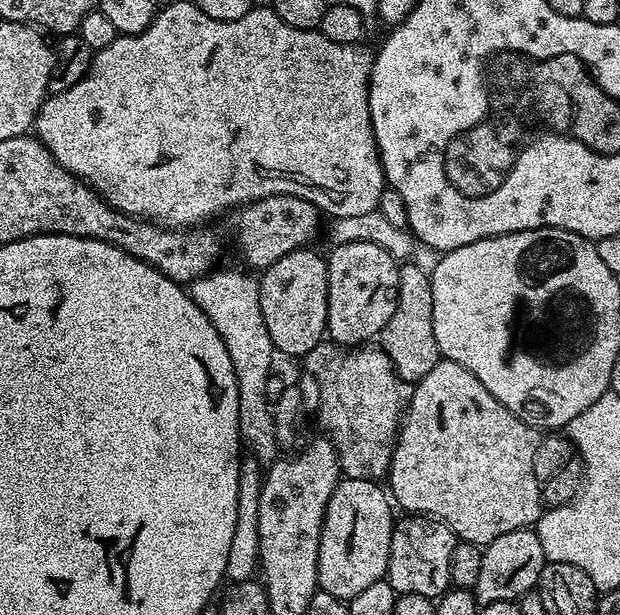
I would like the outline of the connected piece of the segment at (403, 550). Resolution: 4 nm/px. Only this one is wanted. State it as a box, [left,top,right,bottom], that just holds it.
[385,514,457,598]

